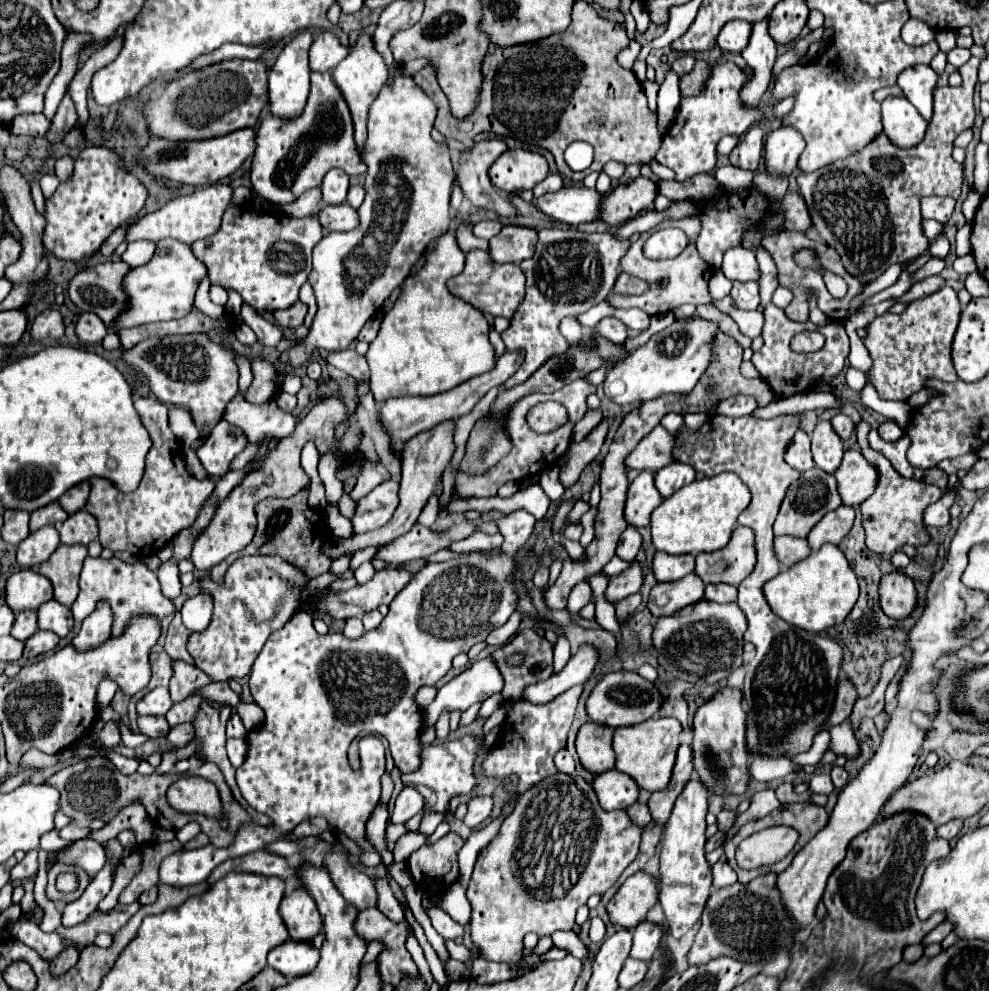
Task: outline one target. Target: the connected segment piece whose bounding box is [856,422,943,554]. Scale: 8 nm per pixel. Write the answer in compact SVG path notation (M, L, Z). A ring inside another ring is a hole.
M861 422L856 429L857 442L861 446L861 454L879 472L879 482L877 482L875 492L861 504L863 528L865 528L865 536L867 536L867 548L871 552L875 552L875 554L895 554L903 546L927 544L929 542L929 534L925 532L925 526L923 526L923 512L925 512L925 508L929 504L933 504L935 500L941 500L943 490L935 488L933 484L925 484L925 482L903 478L891 466L891 462L887 458L883 458L883 454L875 452L869 446L867 435L870 430L871 426L867 422Z

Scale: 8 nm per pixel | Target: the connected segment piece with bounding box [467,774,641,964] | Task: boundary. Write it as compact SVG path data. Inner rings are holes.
M555 774L555 776L549 776L547 780L539 782L539 784L537 784L537 786L533 786L531 790L527 790L527 792L525 792L525 794L523 794L523 796L517 800L517 804L515 804L513 812L511 812L511 814L509 814L509 816L503 820L499 834L497 834L497 836L495 836L495 838L493 838L493 840L491 840L491 842L489 842L489 844L487 844L487 846L485 846L485 848L479 852L479 856L477 856L477 864L475 864L475 870L473 870L473 876L471 876L471 880L469 880L469 888L467 888L467 900L471 902L471 908L473 908L473 910L471 910L471 922L469 922L469 926L471 926L471 942L473 942L473 946L477 948L479 956L481 956L481 958L485 958L485 960L493 960L493 962L513 962L513 964L515 964L515 962L519 962L519 960L523 958L523 936L525 936L527 932L535 932L535 934L539 934L539 936L545 936L545 934L553 934L555 930L571 930L571 928L573 928L573 924L575 924L575 912L577 912L577 908L579 908L579 906L583 906L583 904L589 900L589 896L593 896L593 894L599 894L599 896L601 896L601 894L605 894L605 892L607 892L607 890L609 890L609 888L611 888L611 886L617 882L617 878L619 878L619 876L621 876L621 872L623 872L623 870L629 866L629 862L633 862L633 860L635 860L635 856L637 856L637 852L639 852L639 842L641 842L641 828L639 828L639 826L635 826L635 824L629 820L629 816L627 816L623 810L611 810L611 812L603 810L603 808L599 806L599 802L597 802L597 796L595 796L595 792L593 792L591 784L587 784L587 782L585 782L581 776ZM531 838L539 838L539 840L541 840L541 838L551 838L551 858L553 858L553 860L557 860L557 862L555 862L555 870L553 870L553 874L551 874L551 876L547 876L547 882L545 882L545 884L541 884L539 880L535 880L535 882L531 882L531 888L525 888L523 884L527 884L527 882L529 882L529 878L527 878L527 870L529 870L529 868L533 870L533 868L535 868L535 864L537 864L537 860L533 860L535 856L533 856L533 840L531 840Z

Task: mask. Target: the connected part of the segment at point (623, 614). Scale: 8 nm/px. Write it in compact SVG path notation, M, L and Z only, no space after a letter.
M631 594L619 602L615 602L615 618L617 622L623 622L629 614L633 614L637 610L637 606L641 604L641 594Z

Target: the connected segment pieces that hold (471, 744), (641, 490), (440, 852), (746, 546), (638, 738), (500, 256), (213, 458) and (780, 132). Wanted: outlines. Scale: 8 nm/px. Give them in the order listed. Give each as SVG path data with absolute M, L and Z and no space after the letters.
M461 736L457 740L445 742L445 744L437 744L437 746L427 746L421 752L421 766L415 770L415 774L403 774L401 780L405 786L413 786L421 792L425 806L423 812L415 814L411 820L407 820L405 828L407 830L417 830L421 824L421 818L427 810L437 810L437 812L445 812L447 804L453 796L459 794L469 794L475 786L475 778L473 778L473 762L477 756L477 742L473 736Z
M643 470L629 486L627 504L625 504L625 520L635 528L647 526L651 512L663 502L661 494L655 488L653 476L655 476L653 472Z
M455 832L439 838L435 844L425 844L407 858L409 872L415 884L427 892L439 892L459 880L457 852L463 840Z
M737 526L729 544L717 552L709 552L709 554L699 554L697 556L697 566L695 566L695 574L705 582L705 584L731 584L731 586L739 586L755 568L755 534L751 528L745 526Z
M661 716L645 720L635 726L615 728L613 736L613 750L617 754L615 768L619 772L629 774L637 782L637 786L647 792L657 792L661 788L667 788L675 764L675 754L679 748L679 734L681 734L679 720L661 718Z
M505 224L505 228L489 240L489 256L499 262L513 262L519 264L535 252L537 244L537 232L533 228L517 226L517 224Z
M221 420L209 438L203 442L203 446L197 450L197 456L205 470L217 480L227 470L231 460L247 446L247 438L241 428L229 424L227 420Z
M781 126L773 130L765 142L765 168L773 176L789 176L795 170L803 148L805 140L795 132L795 128Z

